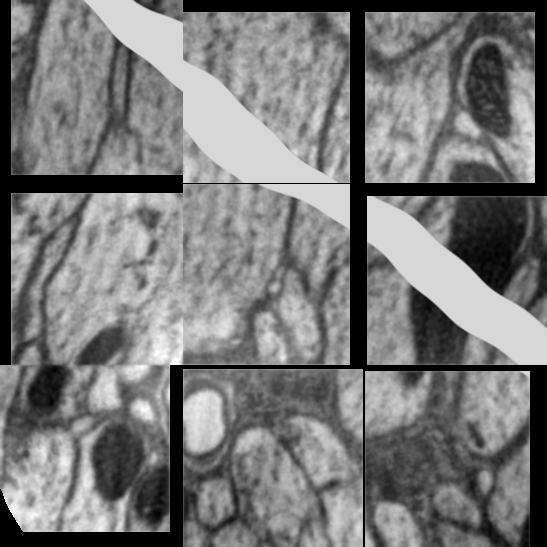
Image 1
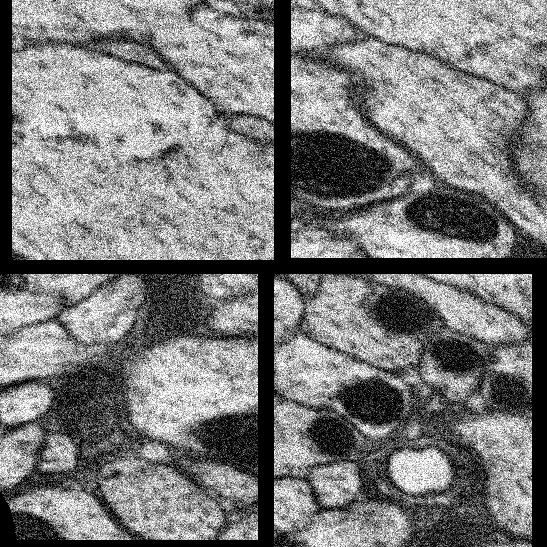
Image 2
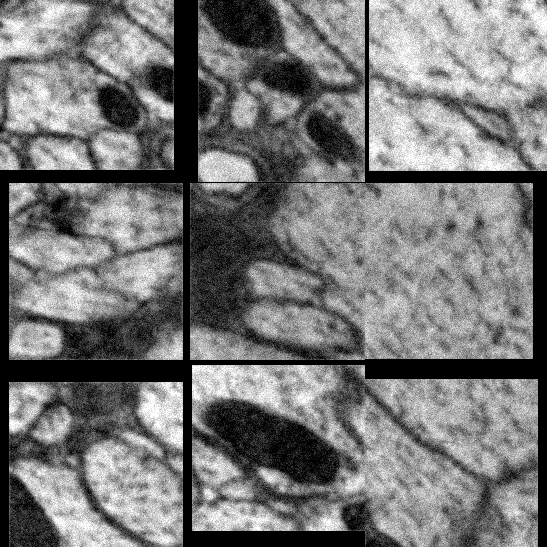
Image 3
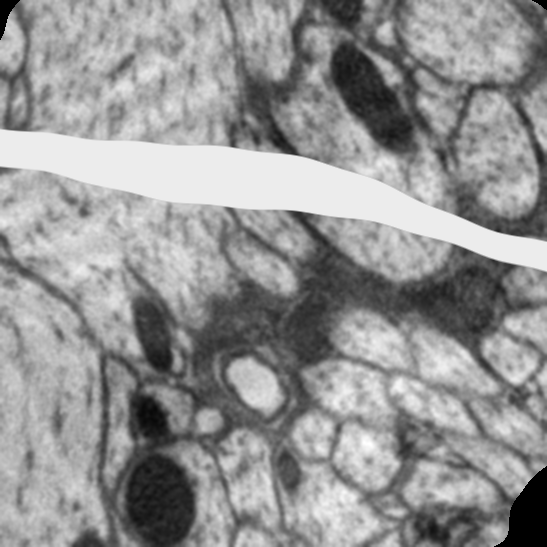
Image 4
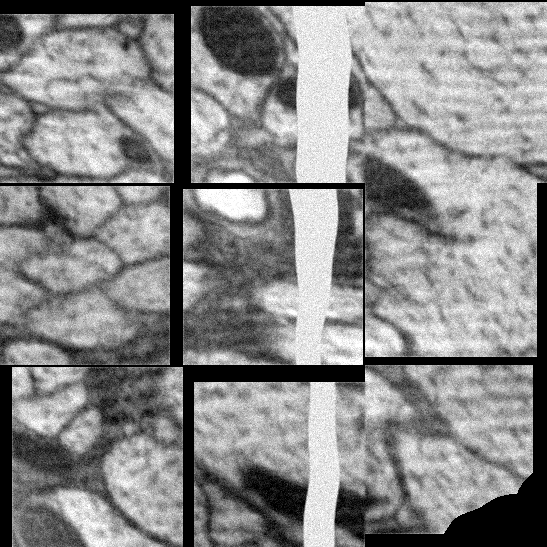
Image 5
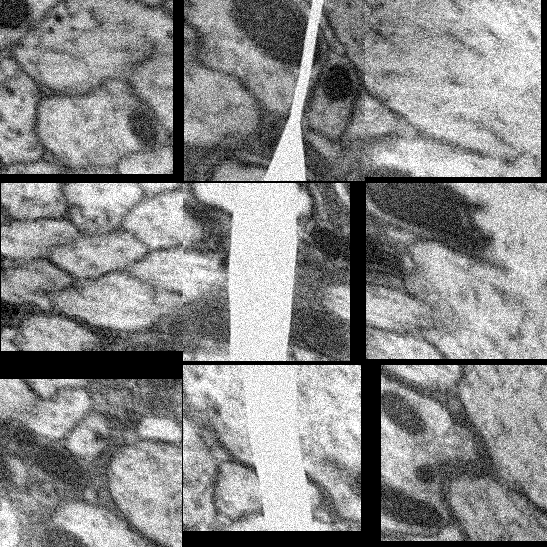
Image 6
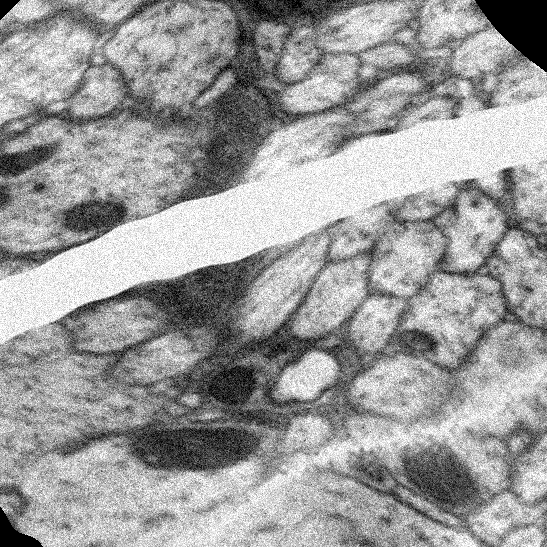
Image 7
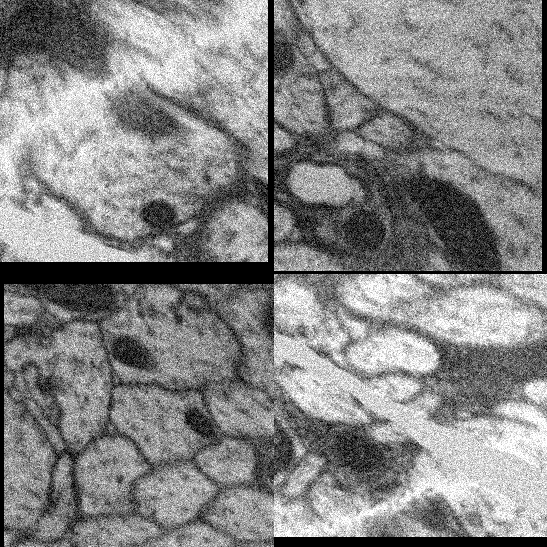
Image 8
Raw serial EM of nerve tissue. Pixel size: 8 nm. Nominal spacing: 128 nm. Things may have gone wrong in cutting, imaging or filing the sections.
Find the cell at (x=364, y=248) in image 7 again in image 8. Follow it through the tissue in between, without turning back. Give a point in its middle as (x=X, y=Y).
(x=199, y=544)

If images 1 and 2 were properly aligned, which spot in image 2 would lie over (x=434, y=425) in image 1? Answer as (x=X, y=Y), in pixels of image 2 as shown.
(x=113, y=441)

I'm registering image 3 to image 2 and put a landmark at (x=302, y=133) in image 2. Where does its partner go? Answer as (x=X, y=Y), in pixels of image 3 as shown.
(x=252, y=404)

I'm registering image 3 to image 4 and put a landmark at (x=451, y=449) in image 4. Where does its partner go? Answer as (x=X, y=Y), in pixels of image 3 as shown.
(x=42, y=227)

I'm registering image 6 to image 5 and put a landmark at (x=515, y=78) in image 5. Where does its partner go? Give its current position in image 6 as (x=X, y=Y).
(x=529, y=54)

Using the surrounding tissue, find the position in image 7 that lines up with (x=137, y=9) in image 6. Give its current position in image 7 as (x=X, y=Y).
(x=532, y=419)

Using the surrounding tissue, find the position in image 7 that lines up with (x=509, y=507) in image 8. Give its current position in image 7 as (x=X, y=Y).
(x=144, y=55)

